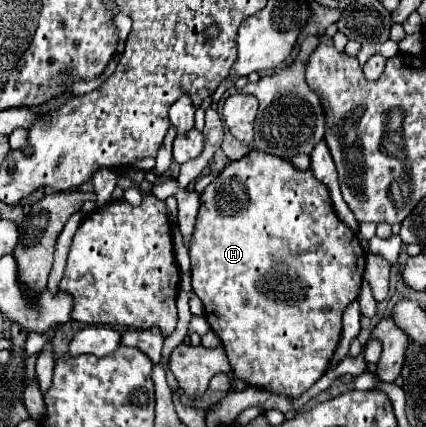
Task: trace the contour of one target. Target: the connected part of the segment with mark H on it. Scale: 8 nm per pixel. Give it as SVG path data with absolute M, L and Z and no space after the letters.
M250 151L240 161L228 163L224 171L206 187L206 191L200 195L200 211L198 221L194 225L194 241L190 241L190 259L192 259L192 289L204 303L206 319L212 327L212 331L220 337L228 361L234 369L234 375L254 387L268 389L272 393L284 393L290 397L300 397L306 389L310 389L328 369L330 359L334 355L334 349L340 341L342 333L342 313L348 303L352 303L358 297L358 289L362 283L362 273L366 265L366 253L356 239L356 235L338 219L328 189L310 173L310 171L298 171L292 167L292 163L278 159L268 153L256 153Z

